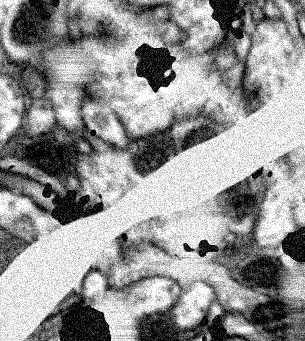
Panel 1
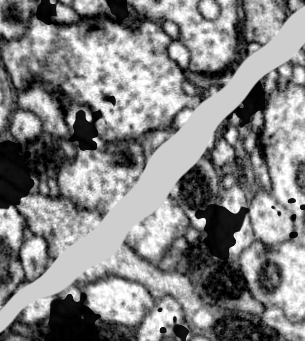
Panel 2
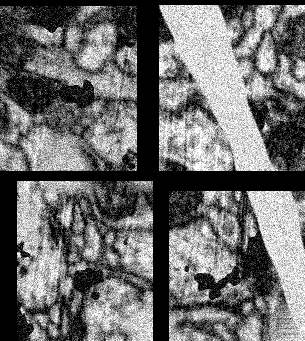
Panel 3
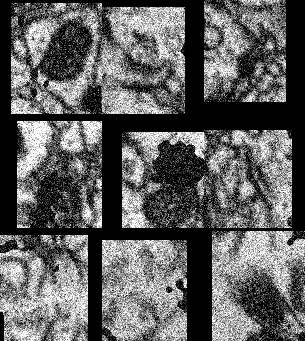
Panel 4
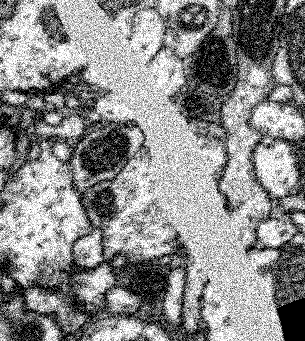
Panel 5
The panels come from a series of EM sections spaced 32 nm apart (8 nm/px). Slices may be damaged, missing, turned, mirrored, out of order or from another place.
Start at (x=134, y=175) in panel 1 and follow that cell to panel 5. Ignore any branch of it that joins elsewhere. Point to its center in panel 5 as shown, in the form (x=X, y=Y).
(x=127, y=206)

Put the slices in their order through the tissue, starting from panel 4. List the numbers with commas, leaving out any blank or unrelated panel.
4, 3, 1, 5, 2

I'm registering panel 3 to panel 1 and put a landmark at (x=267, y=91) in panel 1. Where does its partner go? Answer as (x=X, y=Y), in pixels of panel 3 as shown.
(x=42, y=233)

